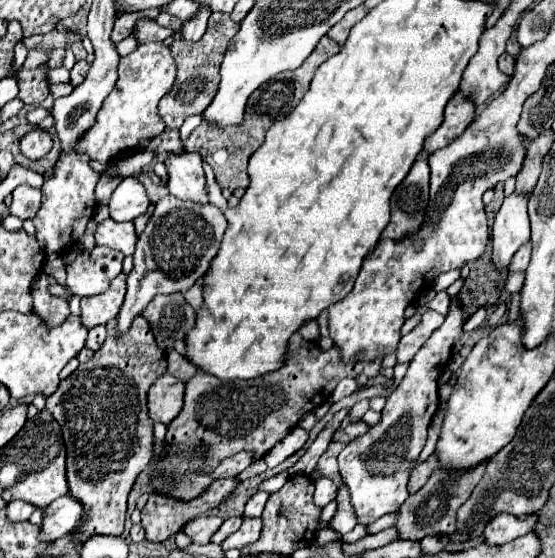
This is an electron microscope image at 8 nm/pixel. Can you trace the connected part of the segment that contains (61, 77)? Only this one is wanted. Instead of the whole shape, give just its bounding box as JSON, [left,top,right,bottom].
[40,62,70,82]

